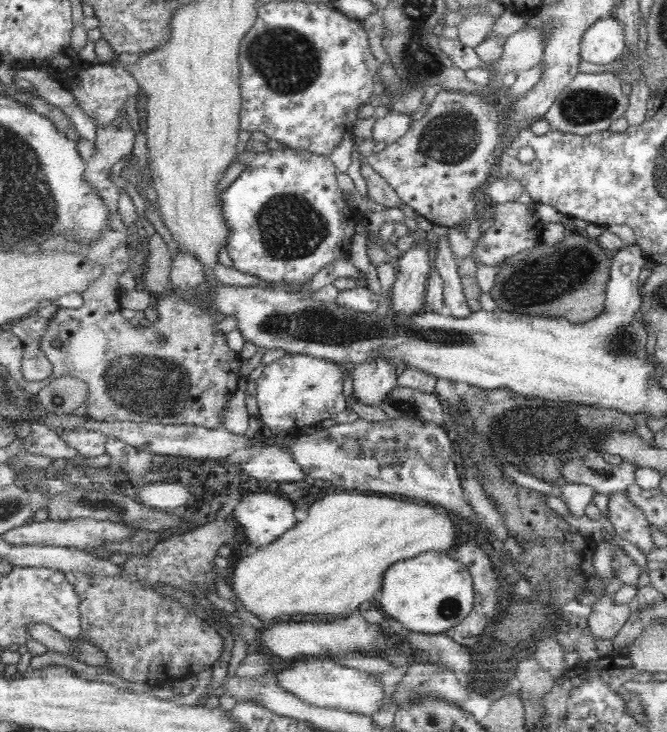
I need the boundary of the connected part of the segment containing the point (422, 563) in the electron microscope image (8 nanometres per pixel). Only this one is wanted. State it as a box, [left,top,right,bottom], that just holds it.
[374,551,475,634]

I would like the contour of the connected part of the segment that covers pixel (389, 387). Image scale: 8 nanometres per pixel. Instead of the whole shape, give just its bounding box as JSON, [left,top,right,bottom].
[353,359,399,407]

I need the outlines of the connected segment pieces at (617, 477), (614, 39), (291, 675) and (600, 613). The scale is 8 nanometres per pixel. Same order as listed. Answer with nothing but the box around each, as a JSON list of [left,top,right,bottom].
[[561,453,638,495],[580,14,626,64],[275,658,386,716],[587,595,632,641]]

